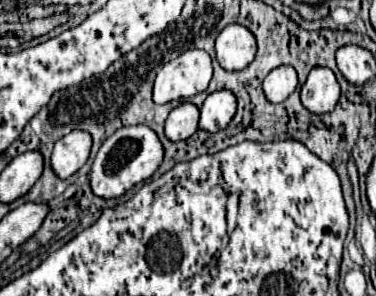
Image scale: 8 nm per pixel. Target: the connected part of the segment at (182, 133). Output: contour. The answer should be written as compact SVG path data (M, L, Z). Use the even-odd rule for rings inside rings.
M179 103L165 121L165 135L171 141L189 139L197 131L199 123L199 109L193 103Z

